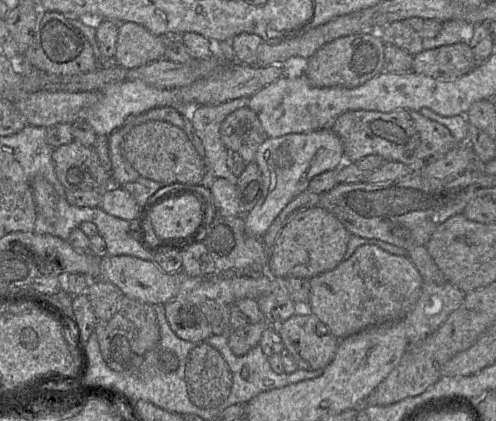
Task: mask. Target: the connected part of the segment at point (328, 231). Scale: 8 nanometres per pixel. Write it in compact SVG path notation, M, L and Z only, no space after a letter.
M315 206L293 217L281 230L271 250L266 272L274 279L297 277L311 279L333 270L342 261L350 233L327 210Z

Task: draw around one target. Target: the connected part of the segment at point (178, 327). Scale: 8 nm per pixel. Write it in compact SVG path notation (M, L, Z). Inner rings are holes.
M185 299L171 300L164 309L170 329L182 340L200 343L213 334L201 310Z

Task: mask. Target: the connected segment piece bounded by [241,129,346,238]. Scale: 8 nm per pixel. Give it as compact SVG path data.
M321 129L301 134L287 134L277 138L267 138L258 148L255 161L263 178L263 194L256 206L243 216L245 231L248 235L262 238L272 222L287 204L308 189L310 181L317 175L338 170L345 162L343 144L339 136L331 129Z

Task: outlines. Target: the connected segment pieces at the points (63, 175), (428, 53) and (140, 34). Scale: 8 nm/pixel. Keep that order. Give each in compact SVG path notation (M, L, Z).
M73 140L52 151L56 177L66 190L101 190L110 186L111 175L92 147Z
M459 42L423 50L414 55L411 72L450 81L467 74L476 66L477 62L468 43Z
M125 22L118 25L114 64L126 69L144 66L164 59L163 37L151 34L143 26Z

